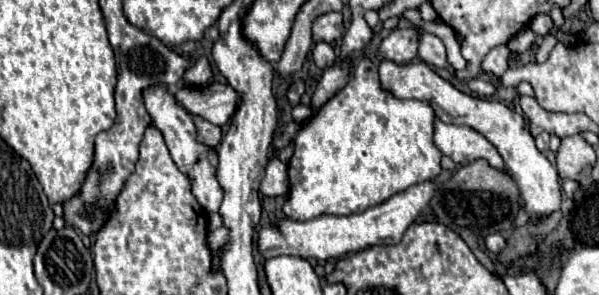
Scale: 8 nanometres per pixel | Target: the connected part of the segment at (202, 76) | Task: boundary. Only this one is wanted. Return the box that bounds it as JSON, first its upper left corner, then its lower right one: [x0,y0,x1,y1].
[185,58,213,86]

